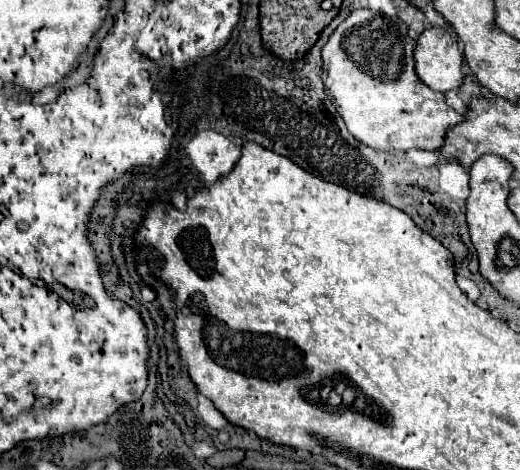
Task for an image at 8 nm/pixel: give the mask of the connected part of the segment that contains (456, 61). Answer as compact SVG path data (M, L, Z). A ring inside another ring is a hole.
M427 28L417 38L415 62L419 78L437 92L447 92L463 84L463 54L447 28Z

